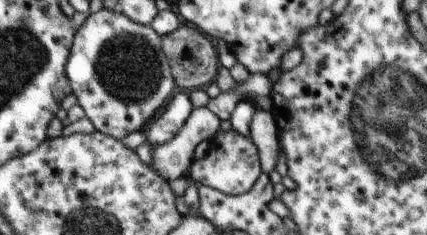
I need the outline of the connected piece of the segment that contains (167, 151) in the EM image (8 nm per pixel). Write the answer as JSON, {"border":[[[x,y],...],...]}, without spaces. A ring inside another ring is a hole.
{"border":[[[206,107],[193,109],[182,130],[169,142],[151,150],[153,167],[165,180],[183,178],[190,169],[196,146],[225,127]]]}

